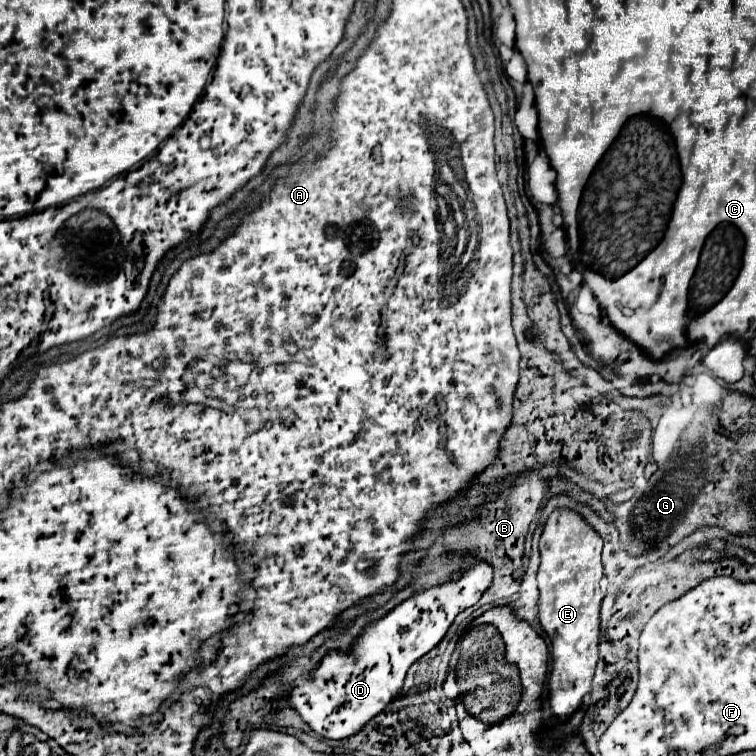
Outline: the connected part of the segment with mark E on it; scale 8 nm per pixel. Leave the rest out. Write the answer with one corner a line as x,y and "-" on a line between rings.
559,508
549,516
539,548
539,622
553,646
549,706
553,718
565,722
581,708
583,698
591,692
595,666
599,660
599,610
601,600
605,598
601,590
603,538
577,512

